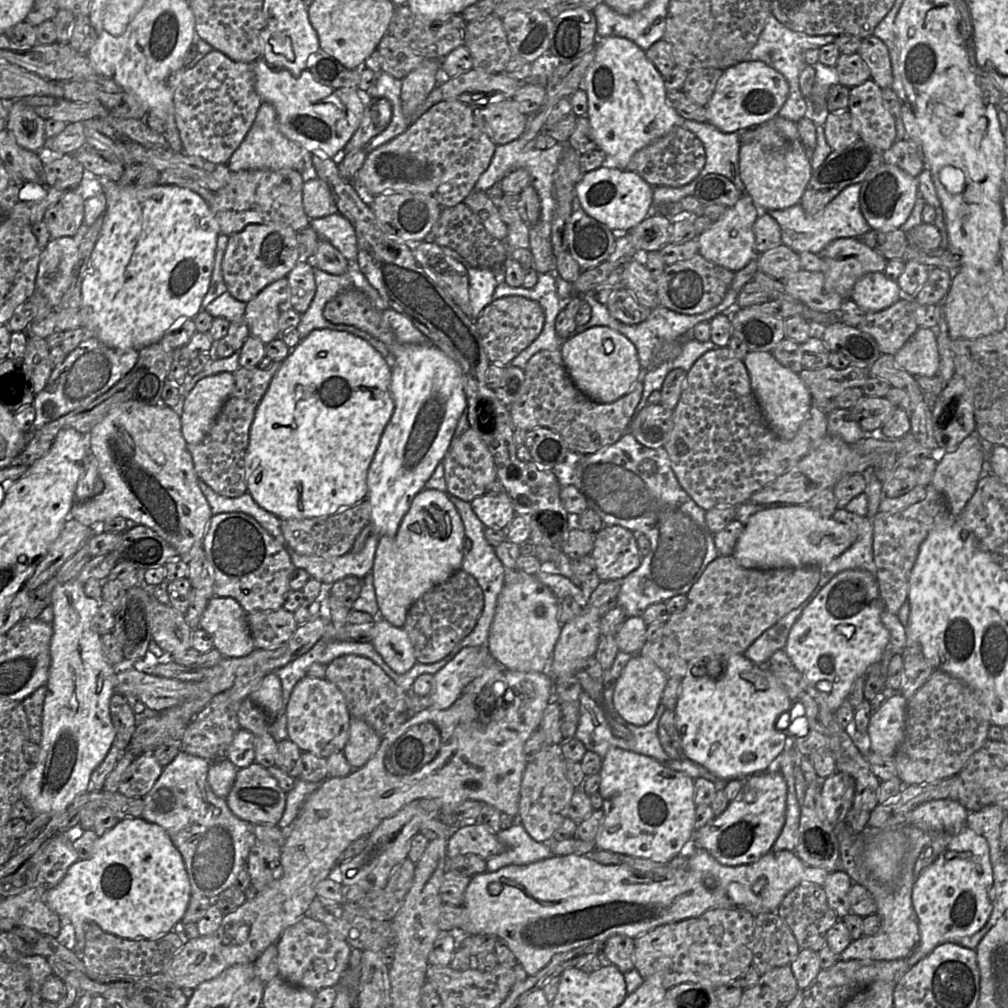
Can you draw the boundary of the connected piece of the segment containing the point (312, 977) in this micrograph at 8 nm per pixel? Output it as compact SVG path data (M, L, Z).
M304 915L300 921L287 927L276 941L278 975L288 983L314 993L339 983L349 967L352 947L333 934L321 921Z

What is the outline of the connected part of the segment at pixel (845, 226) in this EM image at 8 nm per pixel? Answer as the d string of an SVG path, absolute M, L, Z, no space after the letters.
M860 183L845 187L823 209L814 215L808 215L800 202L785 209L766 210L760 208L760 214L767 212L778 222L781 228L781 244L789 247L796 253L808 251L818 254L836 239L861 238L871 229L860 209L860 189Z

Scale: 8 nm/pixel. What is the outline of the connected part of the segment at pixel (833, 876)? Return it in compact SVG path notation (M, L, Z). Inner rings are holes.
M842 870L829 872L825 880L823 889L828 904L839 920L850 913L849 891L852 884L853 882L849 875Z

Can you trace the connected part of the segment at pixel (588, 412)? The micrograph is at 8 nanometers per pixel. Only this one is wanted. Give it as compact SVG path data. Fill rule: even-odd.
M561 349L542 350L534 354L525 368L524 384L516 400L508 407L515 428L531 431L538 427L550 428L564 439L568 449L580 455L587 455L616 443L625 432L629 431L634 412L640 402L643 391L641 378L631 390L611 403L596 402L582 393L573 383L564 365Z

